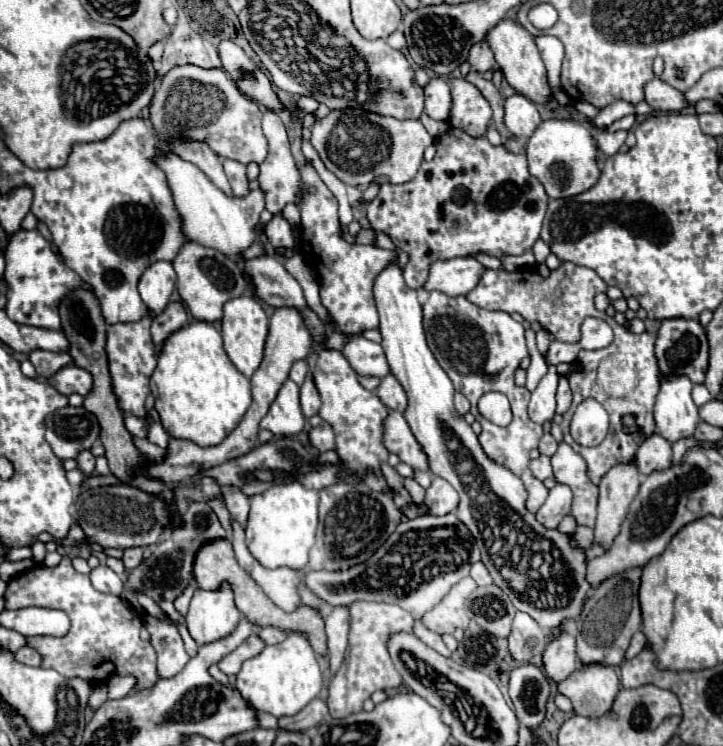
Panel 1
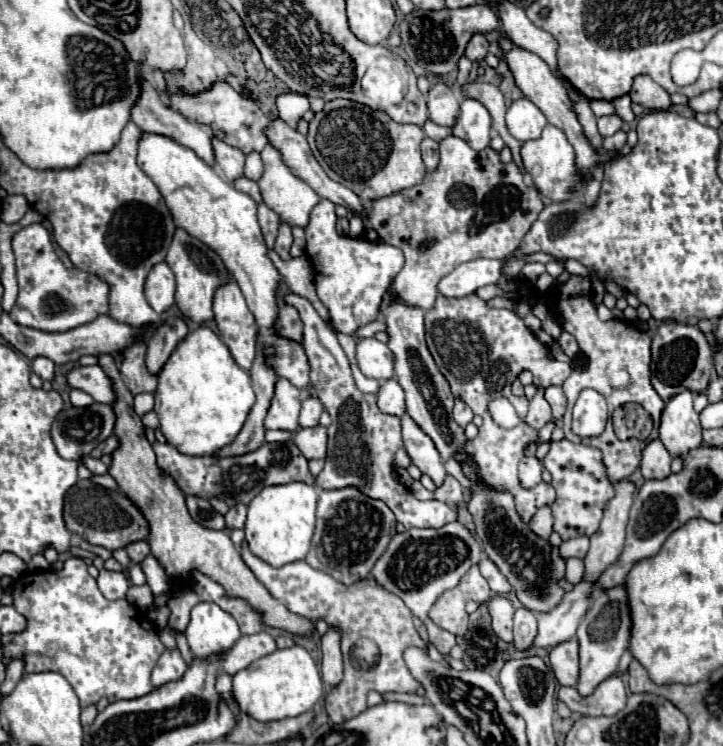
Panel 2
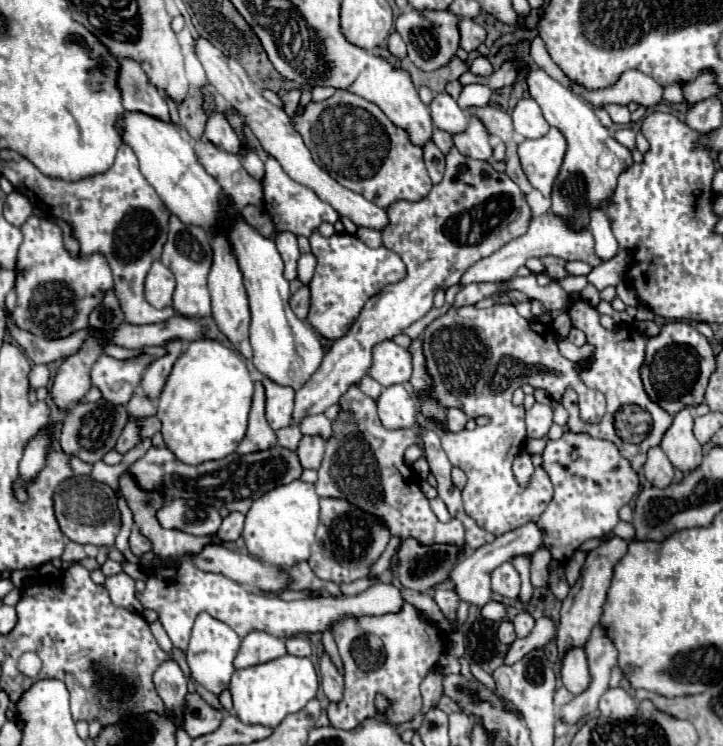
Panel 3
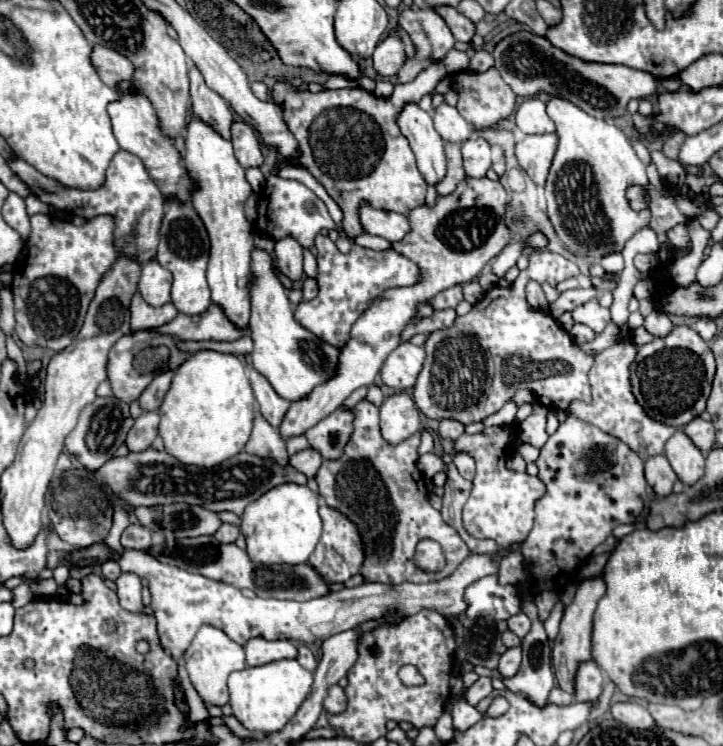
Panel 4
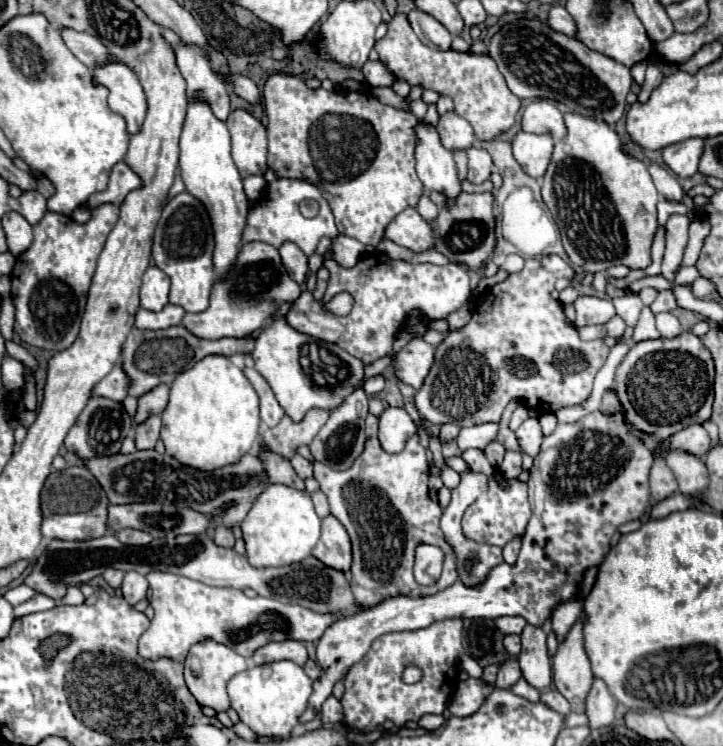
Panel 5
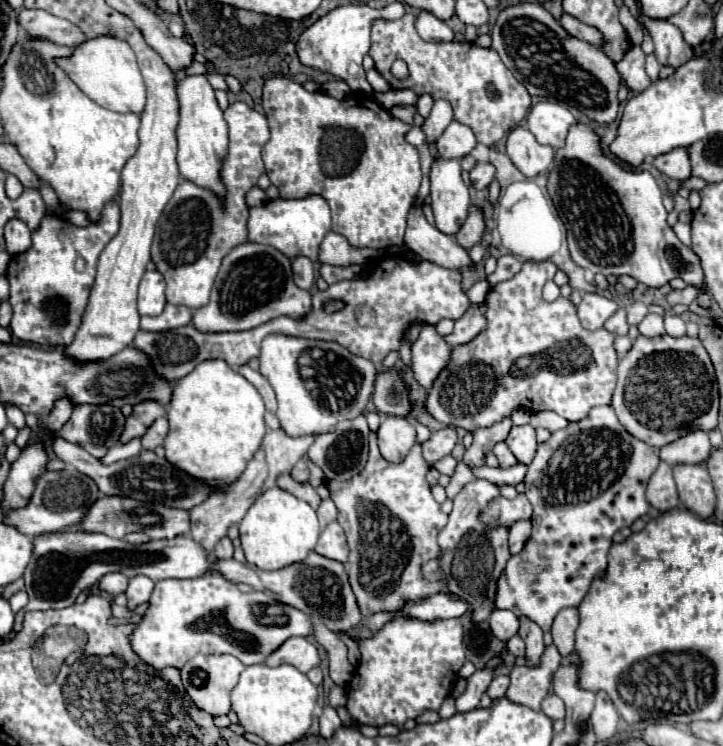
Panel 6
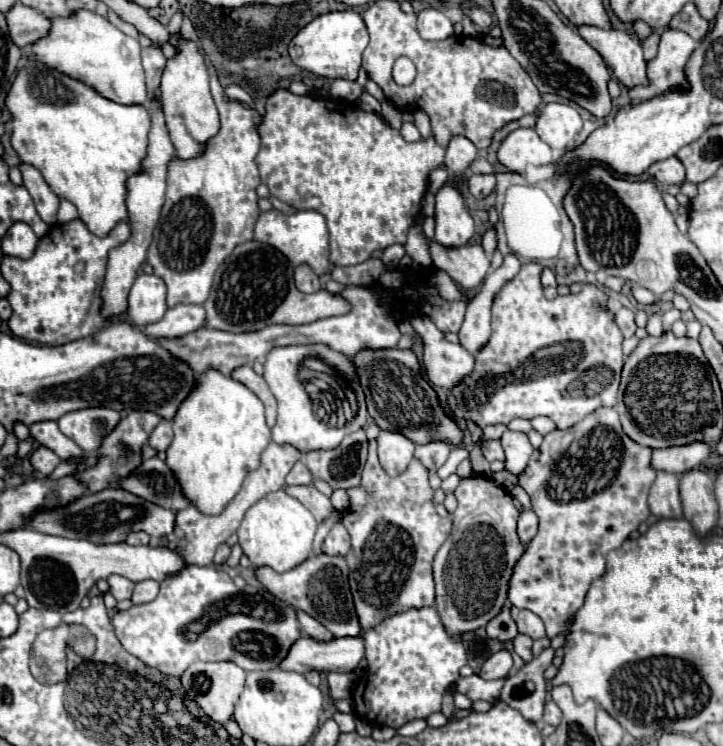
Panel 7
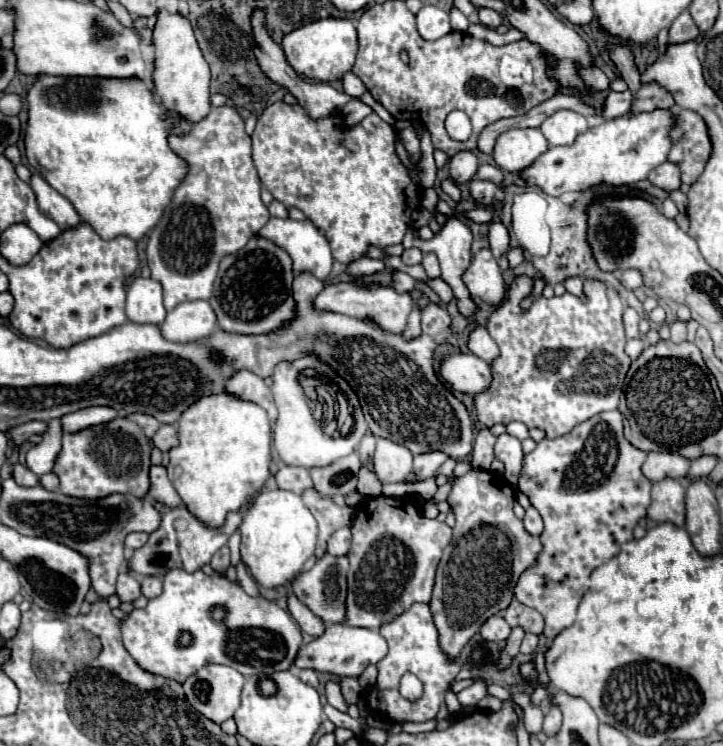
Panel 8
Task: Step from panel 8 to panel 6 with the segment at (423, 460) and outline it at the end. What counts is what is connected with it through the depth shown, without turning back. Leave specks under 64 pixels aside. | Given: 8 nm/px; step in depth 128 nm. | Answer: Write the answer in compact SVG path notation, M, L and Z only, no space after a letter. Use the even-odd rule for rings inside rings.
M444 428L444 430L438 430L434 434L430 434L430 438L426 442L422 442L422 454L424 454L424 460L432 466L434 462L442 460L444 456L448 456L452 452L452 448L456 446L456 430L452 428Z

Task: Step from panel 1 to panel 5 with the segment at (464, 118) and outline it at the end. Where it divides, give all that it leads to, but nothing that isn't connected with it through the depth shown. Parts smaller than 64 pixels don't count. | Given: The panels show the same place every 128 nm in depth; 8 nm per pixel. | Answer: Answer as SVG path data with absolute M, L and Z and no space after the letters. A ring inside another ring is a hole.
M468 148L468 180L474 184L482 184L492 174L492 158L482 148Z

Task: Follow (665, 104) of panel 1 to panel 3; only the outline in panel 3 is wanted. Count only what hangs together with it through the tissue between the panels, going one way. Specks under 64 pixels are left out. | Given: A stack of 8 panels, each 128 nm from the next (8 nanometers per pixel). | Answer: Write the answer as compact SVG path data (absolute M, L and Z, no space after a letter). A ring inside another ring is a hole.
M636 70L620 74L620 78L608 88L588 90L582 84L572 82L570 90L596 108L602 108L606 104L630 104L630 102L642 106L656 106L662 100L662 86L654 78Z

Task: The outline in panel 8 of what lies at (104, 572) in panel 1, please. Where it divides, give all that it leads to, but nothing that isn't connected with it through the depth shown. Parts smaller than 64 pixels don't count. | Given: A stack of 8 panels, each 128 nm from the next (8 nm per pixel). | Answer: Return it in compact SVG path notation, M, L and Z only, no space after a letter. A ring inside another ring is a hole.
M146 576L142 578L142 594L146 598L156 598L162 594L162 578L160 576Z

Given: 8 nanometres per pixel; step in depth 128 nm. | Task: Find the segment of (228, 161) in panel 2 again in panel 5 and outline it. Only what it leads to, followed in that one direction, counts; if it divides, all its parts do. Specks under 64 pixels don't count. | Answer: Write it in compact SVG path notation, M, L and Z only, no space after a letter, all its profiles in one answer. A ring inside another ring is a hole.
M184 42L172 46L178 70L186 80L186 90L190 100L204 100L210 104L216 118L226 120L230 112L228 88L226 84L212 74L210 62L194 48Z

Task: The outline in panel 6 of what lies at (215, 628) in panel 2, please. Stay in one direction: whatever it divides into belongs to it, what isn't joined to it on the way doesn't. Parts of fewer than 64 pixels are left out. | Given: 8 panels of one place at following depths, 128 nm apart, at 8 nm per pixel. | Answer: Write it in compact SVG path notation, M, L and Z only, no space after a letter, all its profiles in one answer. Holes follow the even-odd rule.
M196 656L180 670L180 674L186 692L200 710L212 716L224 716L230 712L230 692L238 684L242 670L244 664L240 664L240 660L236 660L234 656Z

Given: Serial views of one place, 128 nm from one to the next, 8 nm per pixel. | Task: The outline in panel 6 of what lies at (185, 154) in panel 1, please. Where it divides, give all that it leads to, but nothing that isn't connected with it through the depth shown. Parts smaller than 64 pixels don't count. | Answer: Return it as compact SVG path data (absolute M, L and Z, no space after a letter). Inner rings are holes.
M22 8L18 12L18 22L26 30L26 34L36 40L48 40L68 48L74 48L76 44L82 44L86 40L84 32L72 28L72 24L68 24L66 20L60 20L58 16L52 16L44 10Z

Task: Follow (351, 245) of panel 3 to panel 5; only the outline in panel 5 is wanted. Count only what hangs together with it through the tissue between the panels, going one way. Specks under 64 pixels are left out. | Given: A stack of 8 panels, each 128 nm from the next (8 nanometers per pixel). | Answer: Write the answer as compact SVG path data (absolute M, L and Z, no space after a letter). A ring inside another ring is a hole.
M372 256L372 262L362 260L354 268L342 268L332 258L326 258L324 266L330 270L324 300L330 300L338 292L350 292L354 298L352 312L348 316L330 314L322 310L322 302L316 302L312 292L306 290L288 310L286 324L302 334L338 344L348 354L360 358L366 364L376 362L392 352L392 342L400 334L402 322L406 324L410 310L424 312L428 320L442 320L450 312L462 308L472 296L468 272L456 262L450 262L446 266L410 264L392 258L378 262Z

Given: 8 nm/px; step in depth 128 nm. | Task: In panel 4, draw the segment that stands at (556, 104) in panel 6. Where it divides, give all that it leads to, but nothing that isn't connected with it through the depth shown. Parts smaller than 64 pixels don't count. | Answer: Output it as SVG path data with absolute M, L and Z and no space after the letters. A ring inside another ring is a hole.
M528 98L518 106L516 124L524 134L544 134L556 130L554 122L546 114L546 102L538 98Z

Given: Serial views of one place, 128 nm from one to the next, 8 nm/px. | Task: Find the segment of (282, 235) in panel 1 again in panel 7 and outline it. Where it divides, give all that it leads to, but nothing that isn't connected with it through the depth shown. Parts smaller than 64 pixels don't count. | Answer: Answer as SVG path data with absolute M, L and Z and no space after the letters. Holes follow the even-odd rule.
M302 264L302 266L296 268L294 278L296 278L296 288L300 292L304 292L304 294L312 294L312 292L318 292L322 288L320 286L320 278L306 264Z

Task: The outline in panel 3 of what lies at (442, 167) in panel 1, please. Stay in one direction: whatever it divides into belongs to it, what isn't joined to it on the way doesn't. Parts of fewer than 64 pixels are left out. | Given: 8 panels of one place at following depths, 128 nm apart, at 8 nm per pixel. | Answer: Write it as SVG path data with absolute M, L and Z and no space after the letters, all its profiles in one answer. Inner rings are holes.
M452 148L450 154L446 156L444 180L440 184L436 184L430 190L430 194L420 202L404 202L402 200L402 202L392 204L392 208L388 208L388 216L390 216L390 224L382 232L384 246L388 250L396 252L404 260L408 274L404 280L384 286L378 294L374 294L366 302L366 306L362 308L360 316L354 320L348 334L332 344L332 348L324 356L324 362L318 368L318 372L312 376L312 380L308 384L304 384L304 388L300 388L296 392L294 414L292 414L294 424L300 424L310 414L326 412L332 404L336 404L340 400L342 394L346 394L346 390L350 386L358 386L360 380L368 374L368 370L372 366L372 348L380 342L392 340L394 336L402 334L410 324L420 320L432 308L432 300L438 290L446 290L450 286L460 284L462 274L472 264L476 264L478 260L500 250L510 240L522 236L530 224L530 206L526 202L526 196L520 192L518 184L514 180L510 180L504 172L496 172L488 162L472 160L468 156L462 156L456 148Z

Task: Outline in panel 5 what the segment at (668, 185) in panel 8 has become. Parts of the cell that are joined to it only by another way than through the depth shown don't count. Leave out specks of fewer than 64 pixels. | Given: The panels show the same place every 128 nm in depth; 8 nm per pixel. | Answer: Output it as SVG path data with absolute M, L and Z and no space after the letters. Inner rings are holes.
M702 138L684 140L684 142L678 142L678 144L672 144L672 146L664 148L662 160L676 176L688 178L688 176L698 172L698 160L700 160L702 148L704 148Z

